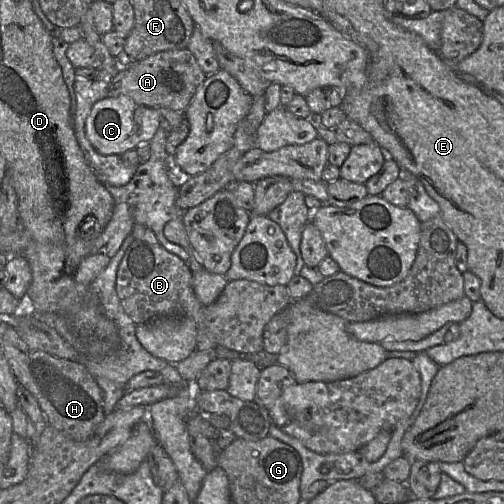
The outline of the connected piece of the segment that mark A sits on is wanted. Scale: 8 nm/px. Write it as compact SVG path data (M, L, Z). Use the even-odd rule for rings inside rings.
M188 48L162 51L144 59L133 61L129 66L120 66L109 85L109 95L124 95L130 97L139 105L157 109L165 107L184 113L197 88L206 77ZM173 79L180 79L182 82L181 90L174 91L169 87L169 81Z

